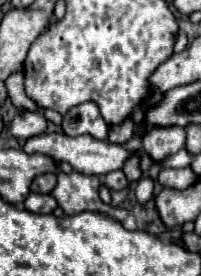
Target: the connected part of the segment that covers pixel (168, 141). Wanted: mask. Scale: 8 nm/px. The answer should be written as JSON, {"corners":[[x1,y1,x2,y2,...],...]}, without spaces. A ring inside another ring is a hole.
{"corners":[[151,128,143,136,143,148,155,164,161,164,171,154,179,152,185,146,183,128]]}

